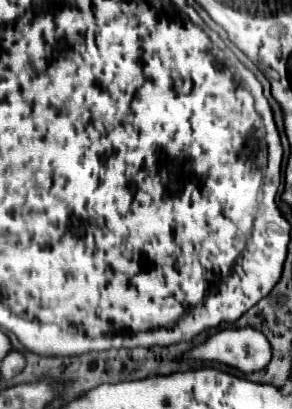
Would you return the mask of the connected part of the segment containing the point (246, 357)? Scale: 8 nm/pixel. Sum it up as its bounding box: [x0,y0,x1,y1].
[186,327,272,373]

